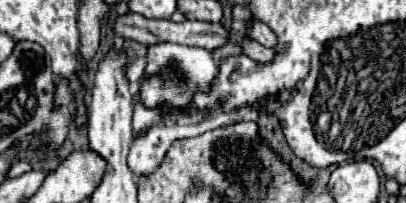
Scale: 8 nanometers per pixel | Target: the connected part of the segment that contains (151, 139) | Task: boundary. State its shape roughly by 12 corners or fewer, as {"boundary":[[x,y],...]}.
{"boundary":[[264,102],[200,122],[156,124],[134,138],[128,168],[150,176],[170,144],[228,123],[249,121]]}

